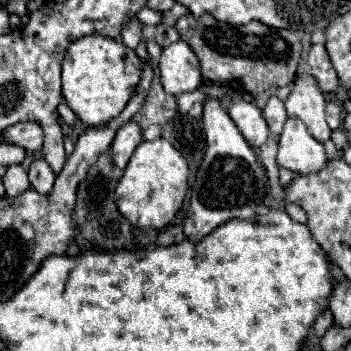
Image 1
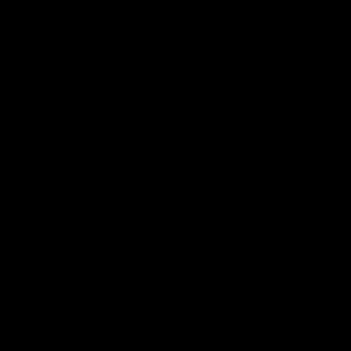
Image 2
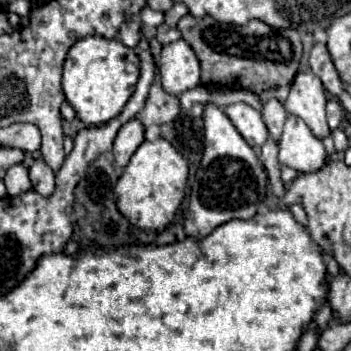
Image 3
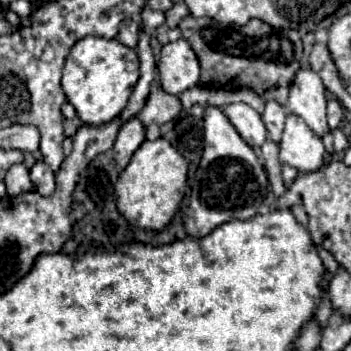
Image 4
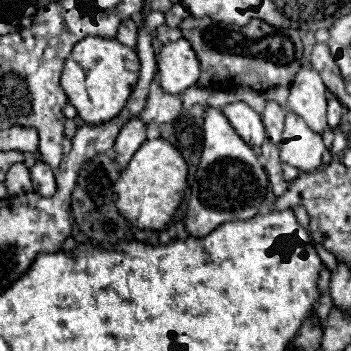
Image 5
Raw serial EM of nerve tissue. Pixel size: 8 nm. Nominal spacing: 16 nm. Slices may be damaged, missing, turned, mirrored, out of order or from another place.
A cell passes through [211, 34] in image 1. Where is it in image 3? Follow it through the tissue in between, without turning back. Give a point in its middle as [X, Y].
[257, 57]

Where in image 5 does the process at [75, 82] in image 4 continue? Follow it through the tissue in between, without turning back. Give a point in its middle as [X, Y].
[99, 79]

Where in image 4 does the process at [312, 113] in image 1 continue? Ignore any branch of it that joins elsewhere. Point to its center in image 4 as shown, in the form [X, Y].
[307, 98]

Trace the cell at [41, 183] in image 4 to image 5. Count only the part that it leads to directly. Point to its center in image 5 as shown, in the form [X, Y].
[44, 181]

